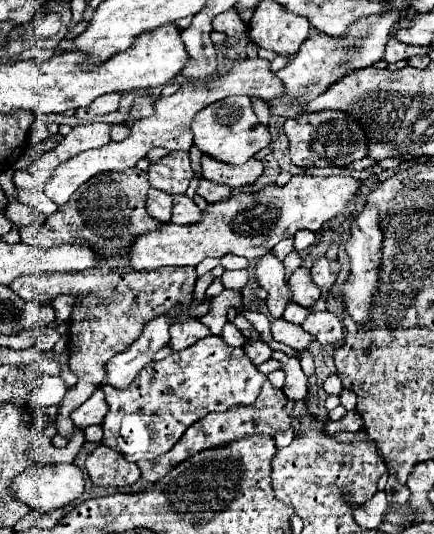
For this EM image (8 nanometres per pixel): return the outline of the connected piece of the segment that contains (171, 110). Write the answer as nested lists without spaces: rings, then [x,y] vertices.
[[[244,59],[240,63],[236,63],[226,75],[214,77],[212,81],[206,83],[184,83],[174,95],[170,97],[158,97],[156,101],[156,113],[150,117],[142,117],[138,119],[132,127],[130,127],[130,137],[126,141],[120,143],[110,143],[106,147],[98,147],[98,149],[90,149],[80,153],[78,157],[72,157],[70,161],[58,165],[58,169],[54,169],[50,181],[46,181],[44,193],[48,199],[52,199],[56,205],[64,205],[70,195],[82,185],[86,183],[90,177],[104,173],[104,171],[124,171],[136,165],[138,159],[146,157],[146,153],[152,147],[166,147],[168,151],[190,151],[192,147],[192,131],[190,131],[190,123],[194,119],[194,115],[208,107],[210,103],[216,103],[224,97],[230,95],[246,95],[246,97],[258,97],[264,101],[270,101],[274,97],[278,97],[284,91],[284,85],[280,83],[280,79],[270,71],[270,63],[264,59]]]

